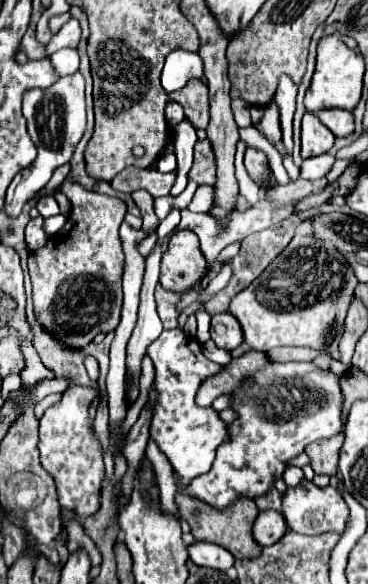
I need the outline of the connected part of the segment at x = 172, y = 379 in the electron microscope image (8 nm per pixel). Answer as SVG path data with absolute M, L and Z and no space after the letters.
M181 327L163 331L149 345L147 353L155 363L153 387L157 391L157 403L153 407L151 421L151 437L167 455L173 473L183 481L191 481L211 469L217 447L231 439L229 427L225 421L221 421L219 413L213 407L199 407L195 403L195 395L201 383L221 373L225 367L209 361L203 355L203 345L197 343L197 339L187 337Z

